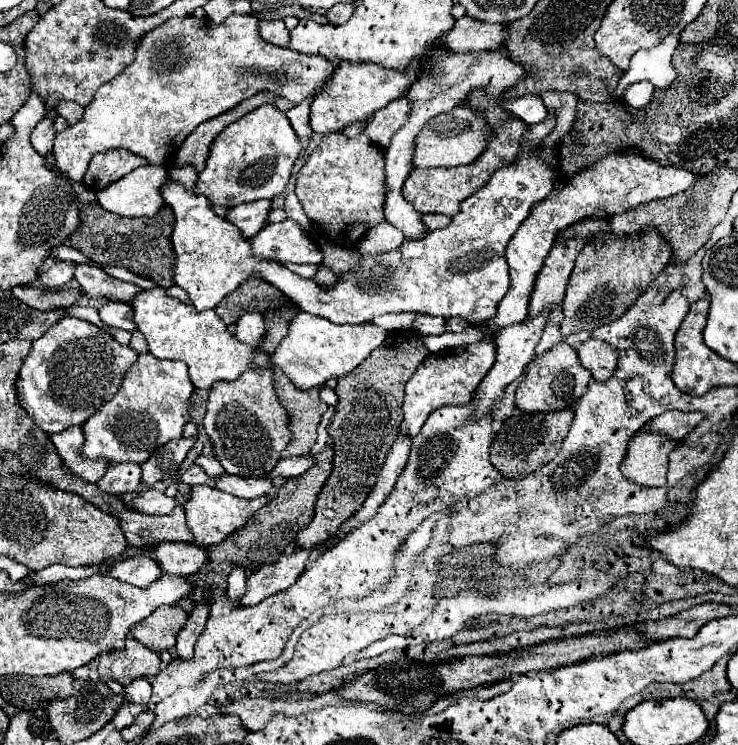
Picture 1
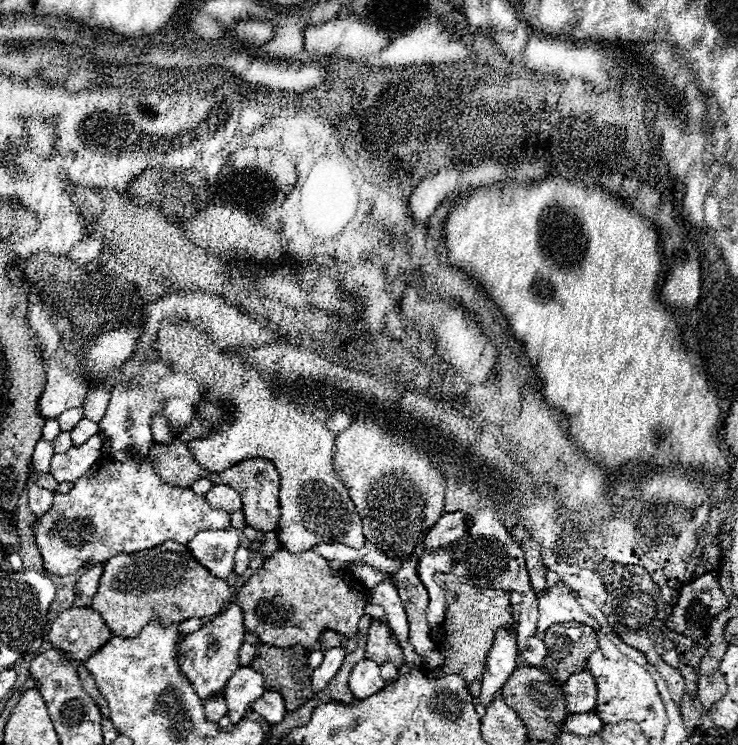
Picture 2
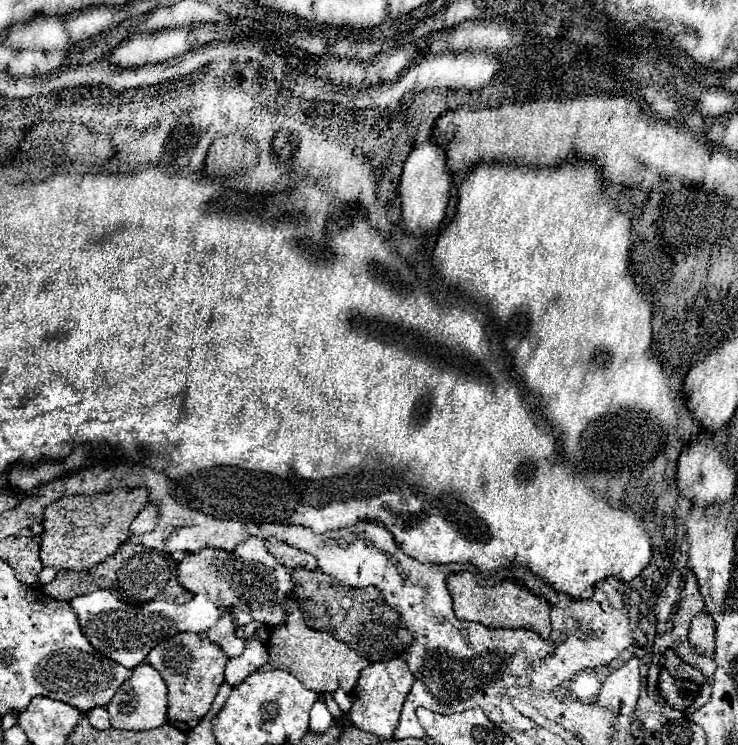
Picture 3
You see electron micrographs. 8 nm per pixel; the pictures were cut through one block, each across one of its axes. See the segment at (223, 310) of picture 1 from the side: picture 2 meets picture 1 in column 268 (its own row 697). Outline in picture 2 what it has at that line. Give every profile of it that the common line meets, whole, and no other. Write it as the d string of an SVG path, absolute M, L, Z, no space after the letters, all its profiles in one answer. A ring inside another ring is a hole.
M256 640L256 648L258 648L258 656L250 662L250 668L258 668L258 672L262 672L266 690L270 690L270 692L274 690L274 692L280 692L284 696L286 710L296 710L298 706L306 704L310 700L310 696L314 696L314 692L310 688L312 668L308 666L310 650L306 650L302 646L276 648L276 646L264 644L262 640Z

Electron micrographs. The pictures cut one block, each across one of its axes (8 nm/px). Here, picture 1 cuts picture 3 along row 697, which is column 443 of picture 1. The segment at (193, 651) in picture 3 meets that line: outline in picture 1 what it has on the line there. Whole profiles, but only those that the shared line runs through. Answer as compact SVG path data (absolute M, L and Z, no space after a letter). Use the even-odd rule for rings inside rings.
M470 94L470 100L468 104L482 112L488 120L490 120L490 126L496 128L492 138L490 138L490 146L488 150L478 158L474 160L472 164L466 164L466 166L456 166L456 168L426 168L426 170L412 170L410 176L406 178L404 182L404 188L402 188L402 196L422 214L430 214L430 212L438 212L438 214L444 214L448 218L454 218L454 214L460 210L460 204L470 196L474 194L476 190L480 190L488 180L490 176L502 168L502 166L508 166L516 160L516 154L518 154L518 148L520 148L520 136L524 134L526 126L522 120L516 120L512 116L508 116L500 106L498 106L498 98L492 98L492 96L484 96L484 94Z

